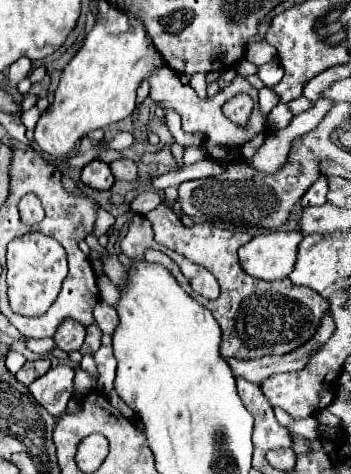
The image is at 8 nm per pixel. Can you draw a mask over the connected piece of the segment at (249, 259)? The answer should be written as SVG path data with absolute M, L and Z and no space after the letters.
M268 232L254 236L238 250L240 266L246 274L260 280L280 280L294 270L300 232Z

